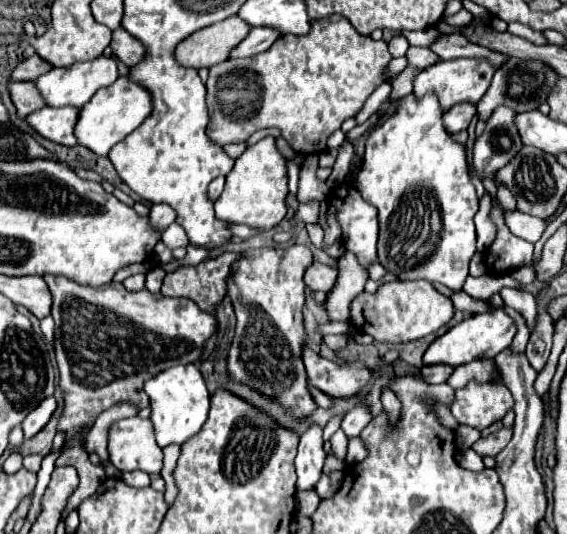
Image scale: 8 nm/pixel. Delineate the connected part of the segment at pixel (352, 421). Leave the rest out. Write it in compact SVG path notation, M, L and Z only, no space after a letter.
M357 404L351 412L347 412L347 416L341 422L341 430L345 432L347 438L355 438L361 434L361 430L371 422L371 414L365 412L363 404Z

